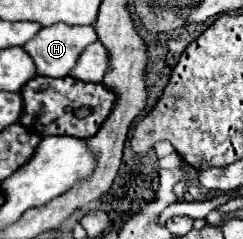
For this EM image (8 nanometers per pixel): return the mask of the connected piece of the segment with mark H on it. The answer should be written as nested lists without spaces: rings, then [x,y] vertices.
[[[65,23],[43,27],[37,37],[29,39],[23,49],[33,59],[37,75],[67,77],[79,53],[97,41],[93,25],[71,27]]]

